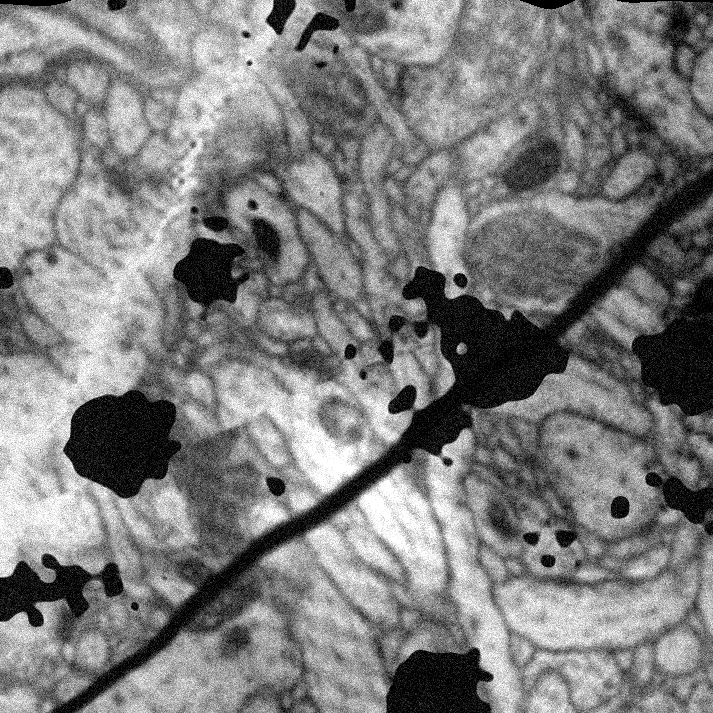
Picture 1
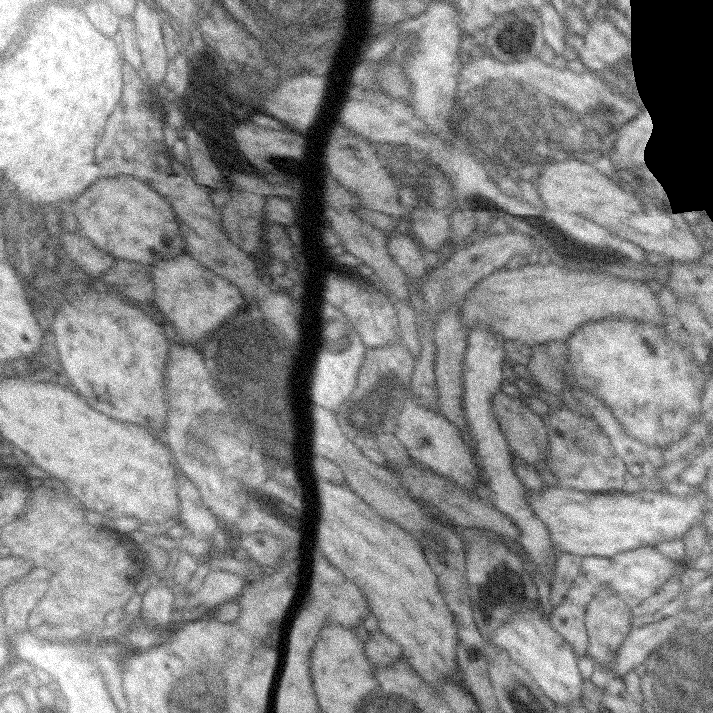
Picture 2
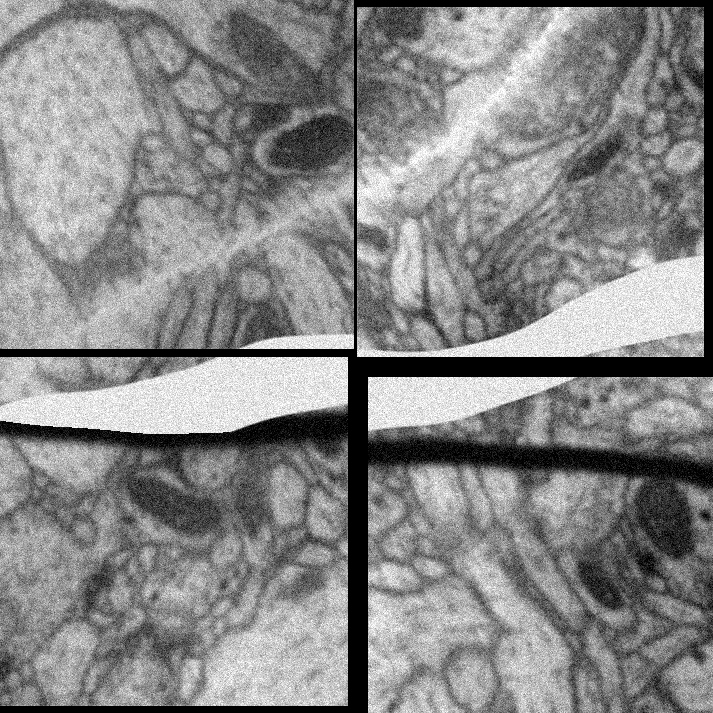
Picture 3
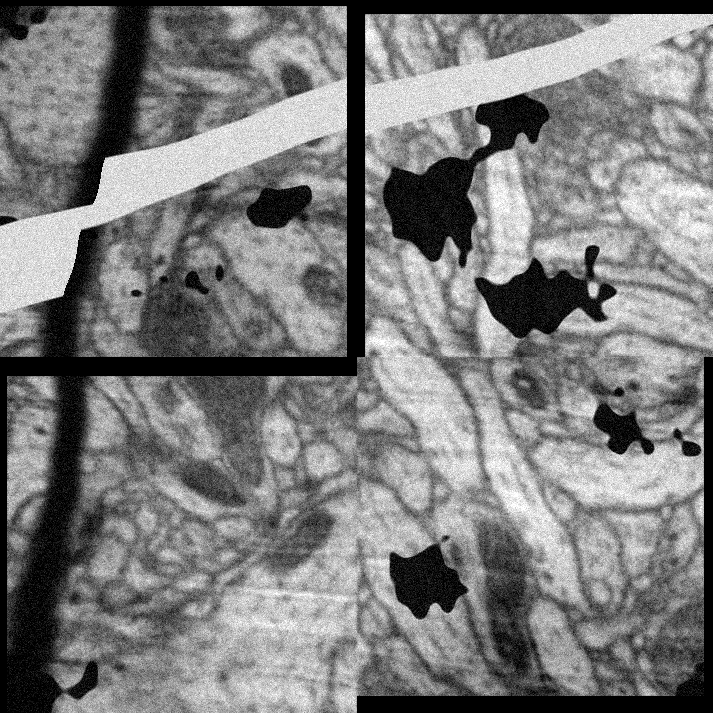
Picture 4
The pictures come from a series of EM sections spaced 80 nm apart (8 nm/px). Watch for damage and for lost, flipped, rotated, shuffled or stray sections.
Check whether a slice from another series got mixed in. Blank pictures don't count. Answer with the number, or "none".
none

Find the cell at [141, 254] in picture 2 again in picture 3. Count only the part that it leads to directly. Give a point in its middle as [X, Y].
[179, 229]

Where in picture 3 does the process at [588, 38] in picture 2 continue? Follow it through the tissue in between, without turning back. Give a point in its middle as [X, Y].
[684, 157]

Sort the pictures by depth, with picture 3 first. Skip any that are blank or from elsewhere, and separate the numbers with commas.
3, 4, 1, 2

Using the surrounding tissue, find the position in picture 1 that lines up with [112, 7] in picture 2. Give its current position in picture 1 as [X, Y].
[75, 81]

